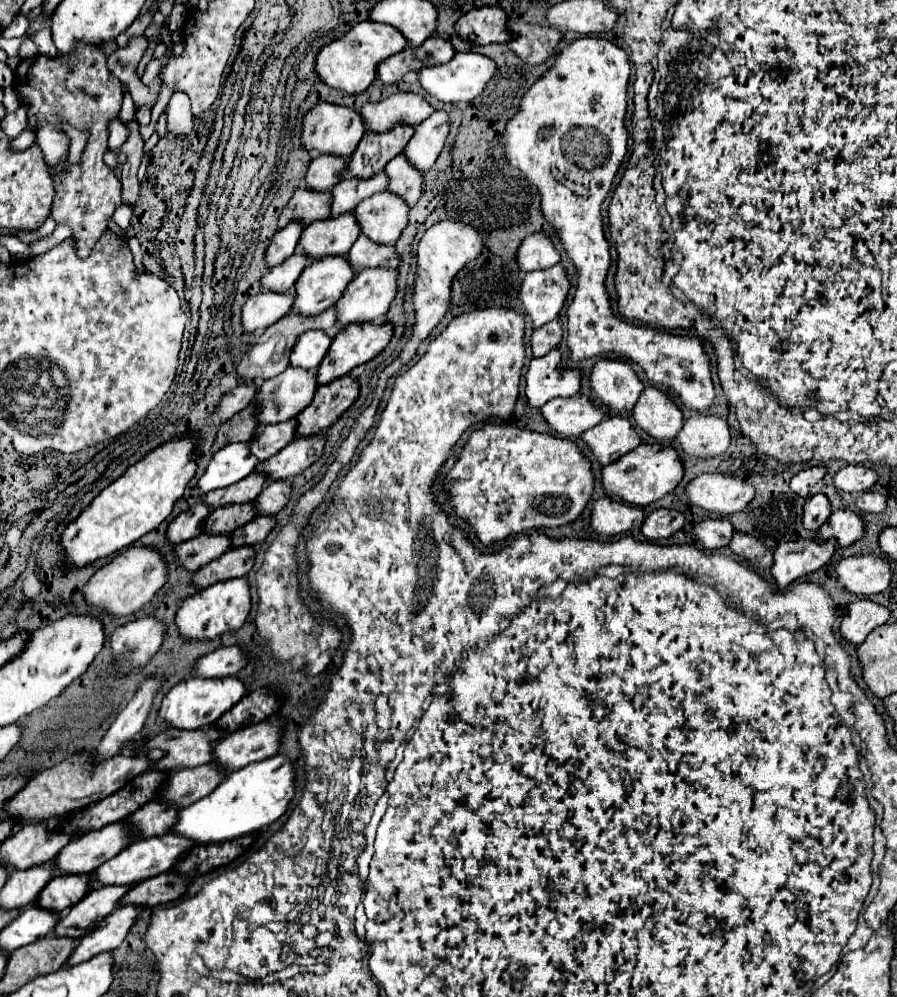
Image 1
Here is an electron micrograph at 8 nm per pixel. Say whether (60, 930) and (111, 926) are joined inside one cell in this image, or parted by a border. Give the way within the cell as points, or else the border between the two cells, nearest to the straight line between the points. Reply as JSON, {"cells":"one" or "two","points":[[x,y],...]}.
{"cells":"two","points":[[81,938],[91,932],[92,929],[95,929],[96,925],[100,924],[100,921],[109,917],[120,906]]}

